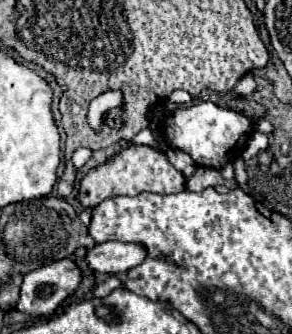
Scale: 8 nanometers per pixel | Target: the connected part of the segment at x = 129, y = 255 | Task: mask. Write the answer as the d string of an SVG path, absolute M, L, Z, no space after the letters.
M103 242L87 252L87 264L99 274L121 274L145 260L145 248L139 244Z

